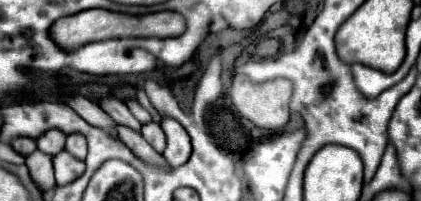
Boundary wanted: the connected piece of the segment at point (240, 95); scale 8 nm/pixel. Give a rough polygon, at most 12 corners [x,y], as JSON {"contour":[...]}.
{"contour":[[234,75],[230,99],[256,127],[288,123],[292,83]]}

